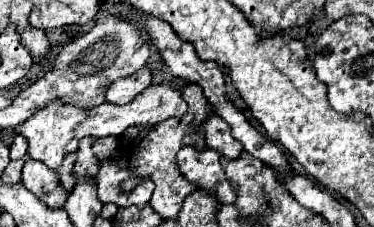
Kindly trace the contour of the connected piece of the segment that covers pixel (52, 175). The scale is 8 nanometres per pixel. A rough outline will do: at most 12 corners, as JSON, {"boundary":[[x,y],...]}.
{"boundary":[[26,159],[24,187],[52,209],[64,207],[68,191],[58,173]]}

